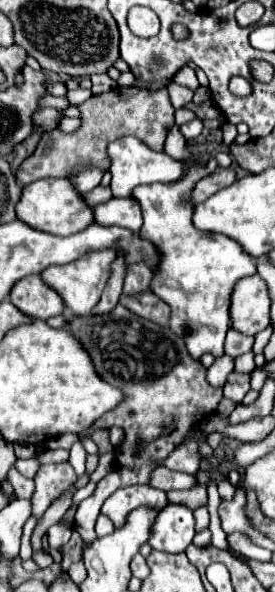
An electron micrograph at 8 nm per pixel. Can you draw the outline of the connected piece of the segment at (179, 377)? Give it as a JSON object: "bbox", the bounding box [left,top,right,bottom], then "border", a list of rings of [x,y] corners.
{"bbox":[69,303,223,545],"border":[[[121,303],[109,315],[73,317],[69,321],[69,329],[89,351],[97,373],[107,383],[125,391],[125,401],[93,425],[93,429],[109,429],[113,425],[123,427],[125,438],[114,450],[115,469],[97,483],[97,491],[89,499],[81,501],[75,511],[75,529],[83,541],[91,545],[97,539],[95,521],[105,499],[119,487],[135,483],[147,485],[151,471],[157,469],[163,459],[167,459],[167,455],[185,441],[193,427],[217,411],[223,389],[207,383],[207,367],[189,355],[185,341],[179,335],[175,335],[169,327],[137,317]]]}

